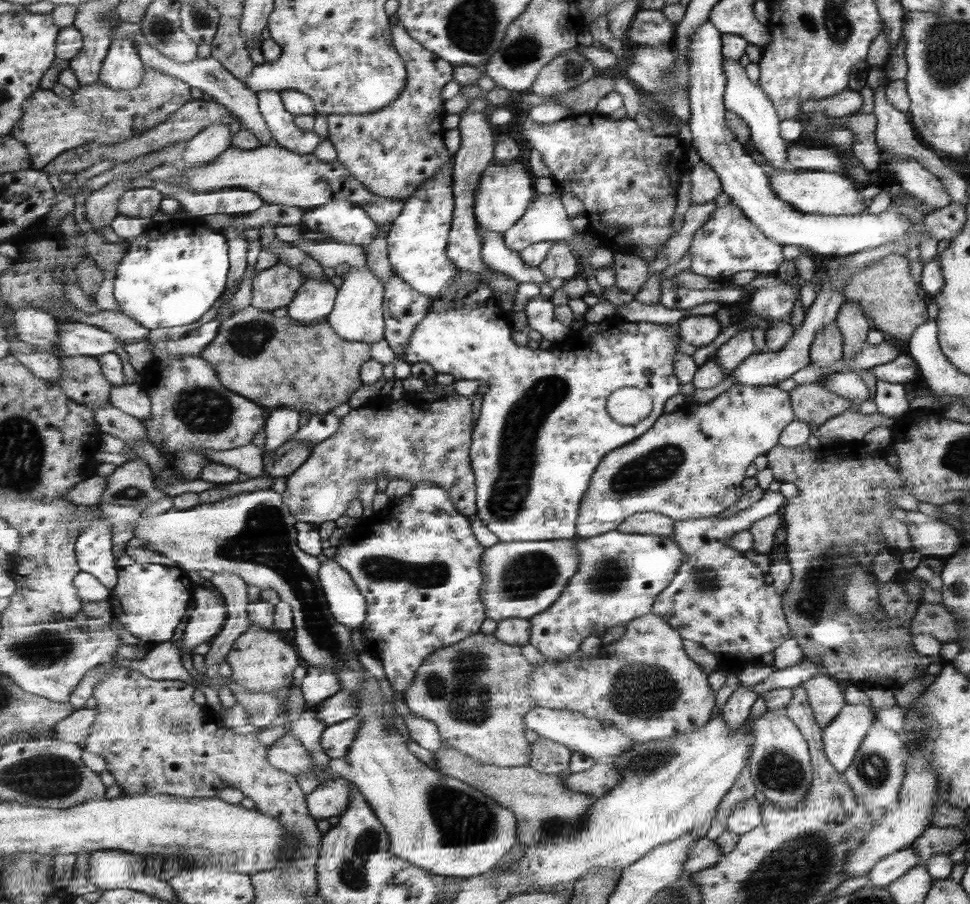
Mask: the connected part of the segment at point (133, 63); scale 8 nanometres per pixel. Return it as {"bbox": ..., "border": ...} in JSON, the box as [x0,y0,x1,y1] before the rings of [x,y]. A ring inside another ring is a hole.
{"bbox":[100,40,147,90],"border":[[[115,40],[109,47],[100,81],[113,90],[133,90],[142,85],[147,68],[134,40]]]}

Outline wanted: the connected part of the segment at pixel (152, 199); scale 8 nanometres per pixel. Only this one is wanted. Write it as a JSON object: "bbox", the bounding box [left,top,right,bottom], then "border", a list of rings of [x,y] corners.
{"bbox":[119,184,163,218],"border":[[[139,184],[129,190],[119,201],[119,214],[131,218],[149,218],[161,211],[163,194],[155,188]]]}

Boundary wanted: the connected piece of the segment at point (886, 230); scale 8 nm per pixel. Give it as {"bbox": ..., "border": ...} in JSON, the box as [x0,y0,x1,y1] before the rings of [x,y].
{"bbox":[686,20,913,258],"border":[[[706,20],[700,24],[694,34],[690,36],[690,46],[686,50],[686,59],[688,60],[688,103],[690,108],[690,117],[688,118],[689,132],[691,140],[688,147],[693,148],[699,155],[701,161],[714,169],[714,173],[721,184],[721,191],[726,194],[730,202],[742,211],[742,214],[759,228],[769,240],[778,243],[780,246],[798,246],[803,248],[809,254],[817,254],[822,257],[831,258],[835,256],[849,257],[856,253],[863,253],[863,250],[877,249],[879,246],[889,245],[889,243],[899,243],[905,241],[908,237],[907,231],[913,227],[913,222],[893,212],[893,210],[883,210],[879,214],[868,214],[866,211],[855,216],[822,216],[817,214],[802,214],[801,211],[795,211],[787,202],[783,202],[771,191],[769,187],[769,178],[766,176],[766,170],[763,166],[757,165],[744,149],[742,143],[734,138],[734,133],[726,125],[725,104],[722,102],[722,94],[726,88],[726,78],[722,71],[722,35],[720,32]]]}

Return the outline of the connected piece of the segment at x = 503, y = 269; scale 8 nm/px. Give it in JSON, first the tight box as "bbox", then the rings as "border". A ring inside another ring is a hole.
{"bbox":[479,229,548,284],"border":[[[479,229],[483,241],[483,259],[489,269],[503,273],[516,282],[533,282],[543,284],[548,278],[536,267],[525,266],[519,253],[507,249],[501,235],[483,233]]]}

